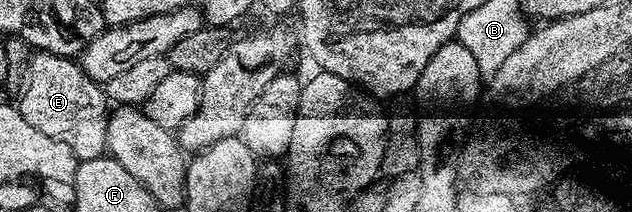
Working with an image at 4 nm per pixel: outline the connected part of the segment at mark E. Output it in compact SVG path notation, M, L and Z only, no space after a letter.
M47 53L30 57L19 95L19 109L23 120L27 120L27 124L31 124L31 128L36 128L38 132L43 132L55 140L63 140L63 144L67 144L67 148L71 148L71 152L75 152L75 156L82 162L100 158L106 153L105 141L110 111L105 110L105 106L107 107L107 99L104 89L94 78L87 76L80 61Z

